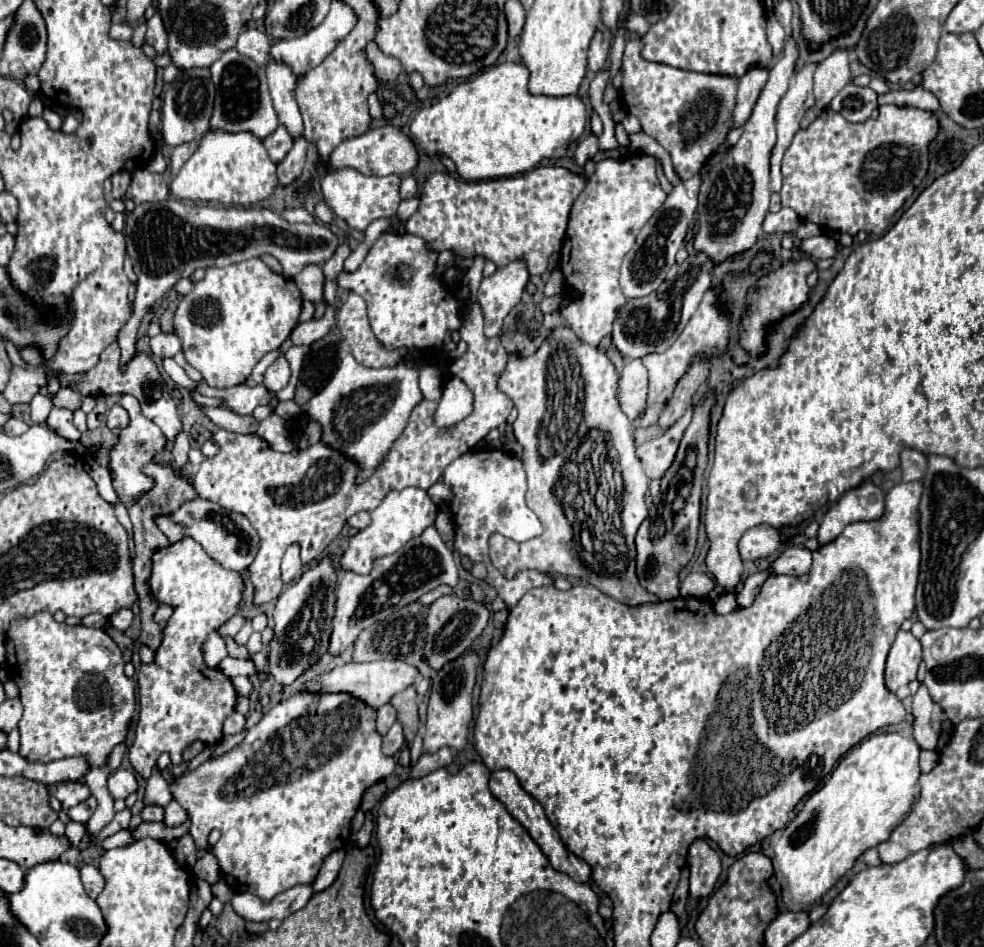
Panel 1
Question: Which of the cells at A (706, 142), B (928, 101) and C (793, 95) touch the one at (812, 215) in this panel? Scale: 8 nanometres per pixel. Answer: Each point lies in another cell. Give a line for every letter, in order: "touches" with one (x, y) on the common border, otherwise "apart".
A: apart
B: touches (910, 106)
C: touches (782, 157)

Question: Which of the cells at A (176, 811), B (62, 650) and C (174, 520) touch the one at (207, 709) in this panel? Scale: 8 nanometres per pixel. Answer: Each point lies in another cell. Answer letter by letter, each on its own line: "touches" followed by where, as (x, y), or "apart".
A: apart
B: touches (136, 694)
C: touches (206, 552)

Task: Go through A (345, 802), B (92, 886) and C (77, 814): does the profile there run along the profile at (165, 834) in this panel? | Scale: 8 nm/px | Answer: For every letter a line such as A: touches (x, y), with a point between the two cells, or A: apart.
A: touches (190, 825)
B: apart
C: apart

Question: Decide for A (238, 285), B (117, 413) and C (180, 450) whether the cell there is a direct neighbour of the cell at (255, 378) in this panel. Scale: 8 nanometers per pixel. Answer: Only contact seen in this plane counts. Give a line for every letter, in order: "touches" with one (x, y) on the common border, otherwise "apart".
A: touches (264, 355)
B: apart
C: apart

